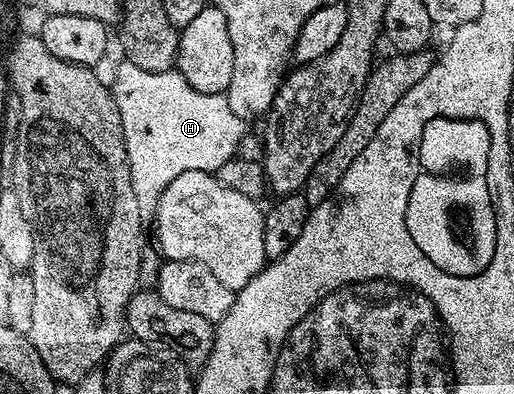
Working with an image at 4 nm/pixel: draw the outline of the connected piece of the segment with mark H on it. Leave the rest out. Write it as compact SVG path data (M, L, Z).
M121 62L116 68L116 77L110 80L112 97L118 106L118 114L122 118L122 130L126 142L126 154L130 166L130 182L134 186L134 198L138 198L141 210L155 209L160 200L162 190L178 178L178 174L186 174L186 170L202 170L215 173L222 162L233 159L238 150L238 142L242 142L246 131L246 121L234 110L230 110L230 102L224 94L202 94L182 78L178 71L151 72L138 70L138 66Z

